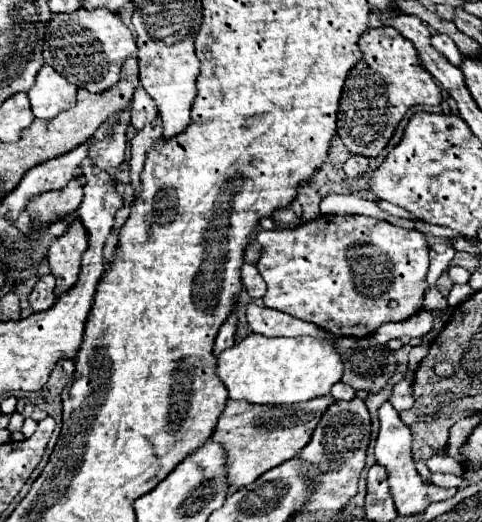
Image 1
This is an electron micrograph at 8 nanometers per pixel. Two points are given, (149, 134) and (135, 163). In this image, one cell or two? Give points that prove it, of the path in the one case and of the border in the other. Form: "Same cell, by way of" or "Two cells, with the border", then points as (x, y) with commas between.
Same cell, by way of (141, 148)

